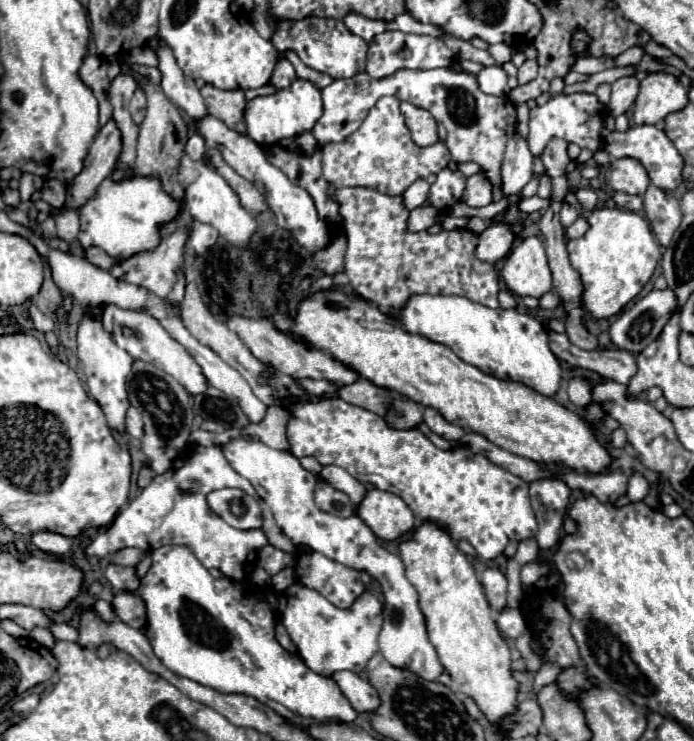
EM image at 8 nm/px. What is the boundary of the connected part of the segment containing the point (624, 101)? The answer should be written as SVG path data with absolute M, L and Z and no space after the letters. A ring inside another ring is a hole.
M626 76L626 78L620 78L612 84L612 96L610 96L610 102L608 102L608 114L610 116L620 116L620 114L626 114L630 110L630 106L634 104L636 96L638 96L638 78L636 76Z

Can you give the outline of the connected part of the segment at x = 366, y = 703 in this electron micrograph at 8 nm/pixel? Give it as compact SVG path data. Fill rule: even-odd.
M342 670L334 672L330 678L340 686L342 694L348 698L356 712L372 712L378 708L378 692L374 692L374 688L370 688L362 676Z

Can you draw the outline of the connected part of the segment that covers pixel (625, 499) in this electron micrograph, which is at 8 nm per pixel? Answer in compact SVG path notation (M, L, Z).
M632 472L630 480L628 480L628 488L626 488L626 494L618 498L616 506L624 506L624 504L630 504L630 502L640 502L648 496L648 490L650 490L650 484L648 480L644 478L644 474L640 472Z

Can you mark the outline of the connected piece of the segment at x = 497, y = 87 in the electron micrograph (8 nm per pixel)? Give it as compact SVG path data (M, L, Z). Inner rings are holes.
M486 66L478 74L480 90L486 94L492 94L492 96L506 96L510 92L506 80L508 80L508 76L500 66Z

